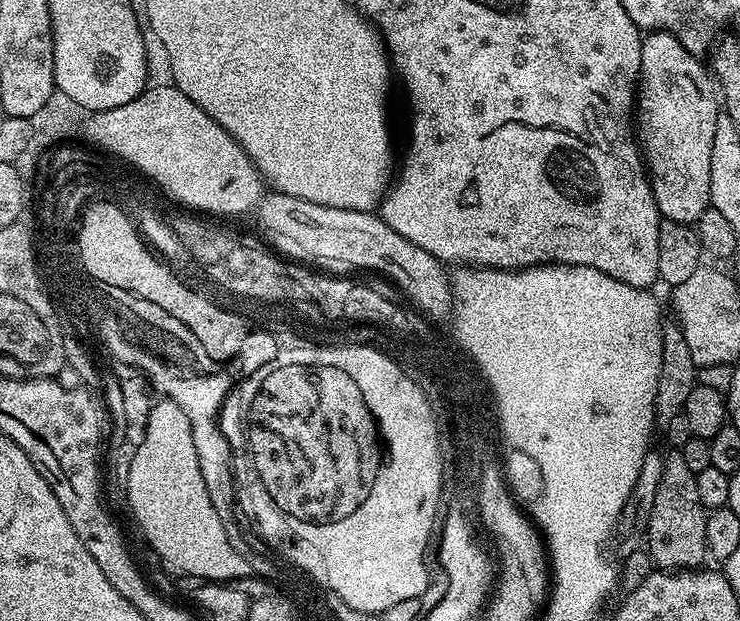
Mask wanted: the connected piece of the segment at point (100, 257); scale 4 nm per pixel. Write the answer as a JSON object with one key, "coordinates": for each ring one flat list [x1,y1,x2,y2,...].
{"coordinates":[[92,203,90,208,85,210,81,225,84,226,84,258,88,268,91,268,96,276,108,280,108,283,123,285,127,292,133,292,136,296,148,292,146,302,155,302,156,305,162,306,166,314,174,314,174,318,178,318,178,322,184,323,185,326,192,325,192,318,194,322,198,322,198,316,204,314,205,301,200,300,200,296,192,296,192,292,185,291,168,272,159,268,159,264,153,264,148,253,137,244,127,220,124,220,120,212,102,203]]}

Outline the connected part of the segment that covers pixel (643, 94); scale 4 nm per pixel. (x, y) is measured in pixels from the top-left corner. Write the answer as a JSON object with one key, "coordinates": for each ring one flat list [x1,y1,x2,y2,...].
{"coordinates":[[649,31,640,42,640,74,638,77,638,95,634,101,634,132,638,137,640,151,644,157,646,171,652,181,652,193,654,202,658,206,661,217,665,220,682,222,683,224,695,225,698,218,710,207,710,153,714,146,714,126,722,115,722,104,718,99,718,88,710,75,709,69,700,65,701,57,695,52,688,52,678,38,669,32]]}

